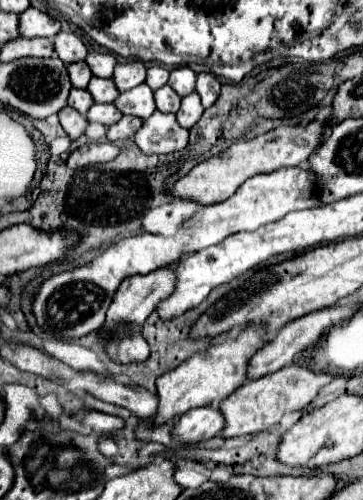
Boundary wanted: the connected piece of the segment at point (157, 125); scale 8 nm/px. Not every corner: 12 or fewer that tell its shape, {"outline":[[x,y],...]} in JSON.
{"outline":[[155,111],[135,133],[145,155],[187,147],[175,113]]}

